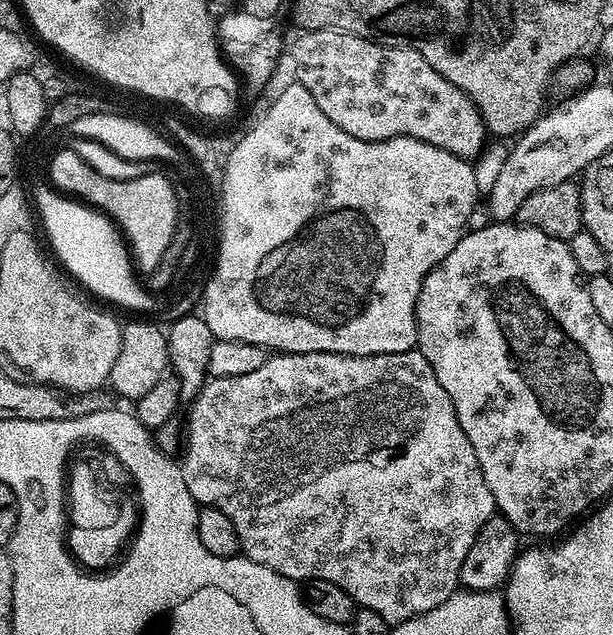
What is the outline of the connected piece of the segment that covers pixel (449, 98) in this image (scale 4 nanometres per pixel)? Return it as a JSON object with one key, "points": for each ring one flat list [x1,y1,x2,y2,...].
{"points":[[307,31,298,34,298,39,293,43,293,71,296,82,303,85,303,89,307,89,307,93,311,93,311,97,315,97,315,105,319,105,319,109,323,109,323,113,327,113,327,117,331,117,331,121,335,121,335,125,339,125,339,129,343,129,343,133,351,133,351,137,359,137,363,141,387,141,391,137,415,137,419,141,427,141,427,145,435,145,439,149,447,149,447,153,455,153,455,157,460,159,476,160,480,153,487,146,487,132,485,123,481,120,481,115,477,111,477,107,467,97,467,93,463,93,463,89,459,89,455,85,451,85,451,81,447,81,447,77,443,77,435,69,431,69,431,65,427,65,427,61,410,47,391,47,388,43,376,43,374,39,364,39,358,35,348,35,342,31]]}

